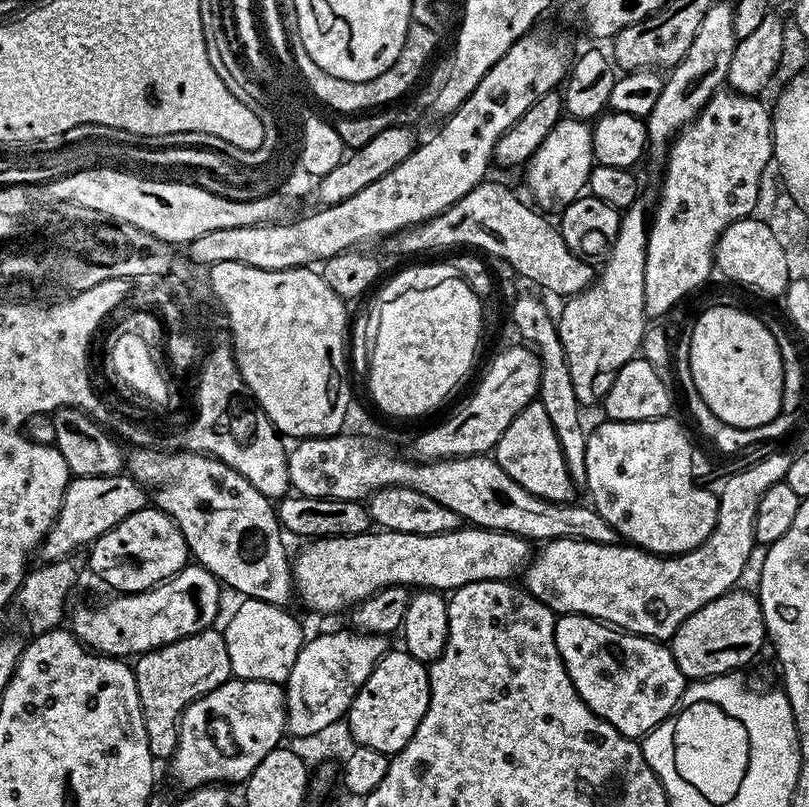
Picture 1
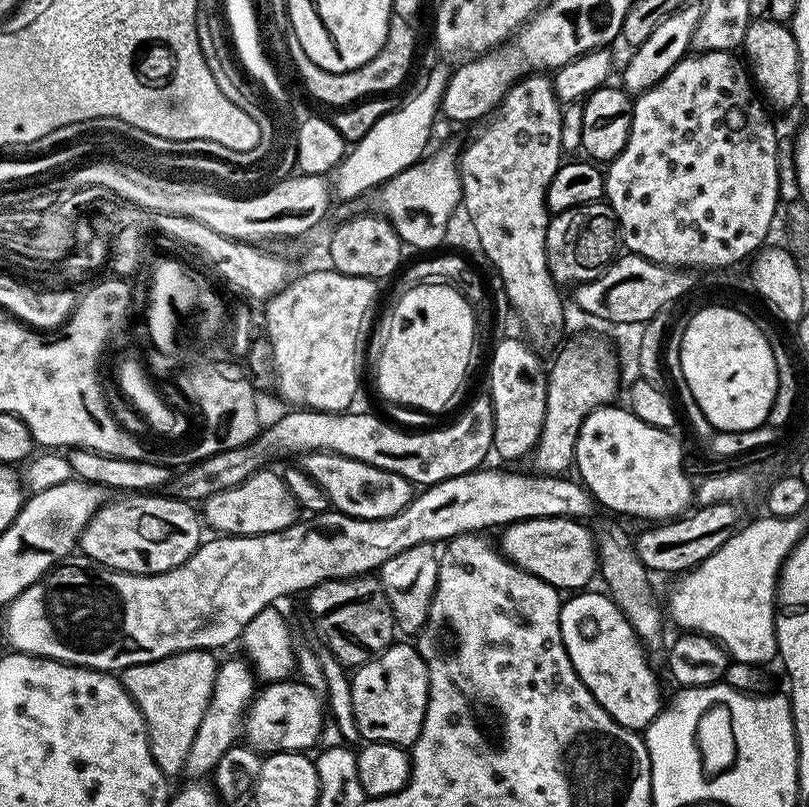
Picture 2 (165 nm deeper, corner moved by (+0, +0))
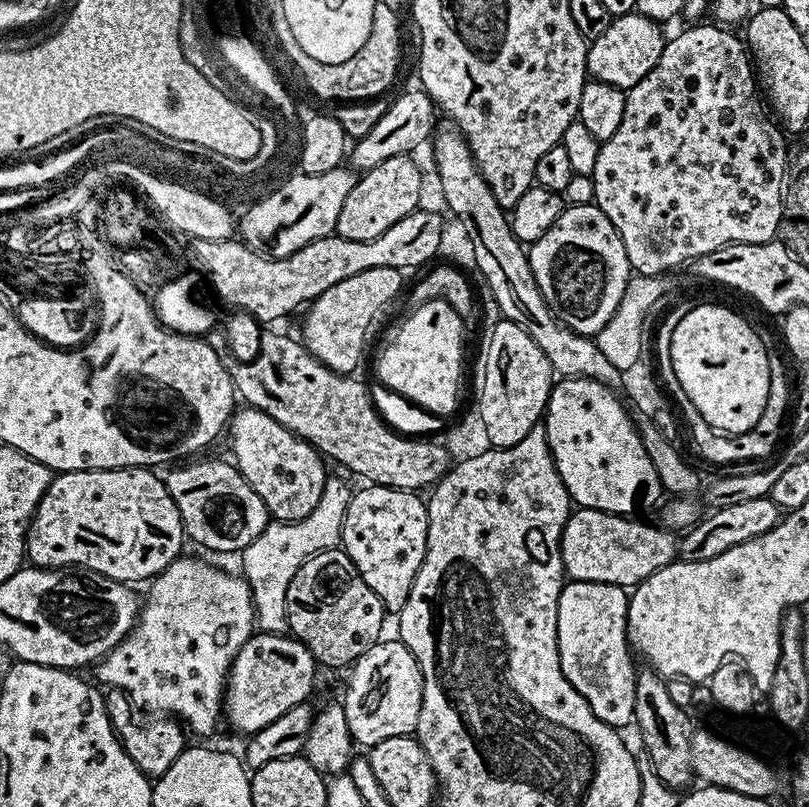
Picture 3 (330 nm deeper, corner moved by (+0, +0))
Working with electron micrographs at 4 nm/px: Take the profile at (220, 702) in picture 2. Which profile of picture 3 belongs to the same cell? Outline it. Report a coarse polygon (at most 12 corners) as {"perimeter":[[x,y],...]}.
{"perimeter":[[288,634],[238,650],[223,707],[255,734],[305,703],[318,665]]}

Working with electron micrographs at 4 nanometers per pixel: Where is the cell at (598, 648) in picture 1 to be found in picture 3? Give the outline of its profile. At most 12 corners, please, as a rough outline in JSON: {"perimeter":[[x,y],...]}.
{"perimeter":[[568,580],[562,674],[611,728],[636,719],[625,589]]}

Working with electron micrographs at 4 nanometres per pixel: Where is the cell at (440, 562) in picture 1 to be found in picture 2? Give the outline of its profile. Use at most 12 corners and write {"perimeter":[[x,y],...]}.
{"perimeter":[[565,516],[519,520],[499,551],[558,590],[598,572],[593,529]]}

